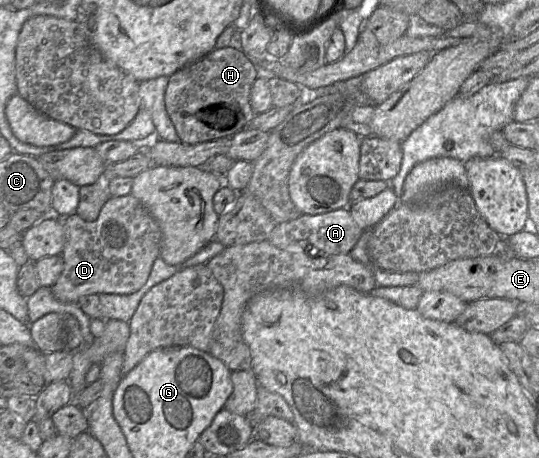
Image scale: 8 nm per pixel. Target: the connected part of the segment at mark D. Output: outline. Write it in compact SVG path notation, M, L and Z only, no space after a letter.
M131 194L110 197L92 222L69 215L63 218L63 228L64 266L50 288L54 297L64 303L77 303L80 297L90 294L132 294L146 283L153 262L160 255L160 227Z

